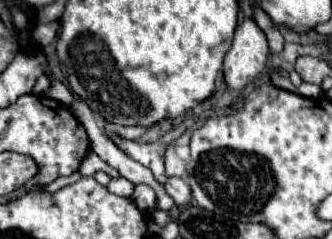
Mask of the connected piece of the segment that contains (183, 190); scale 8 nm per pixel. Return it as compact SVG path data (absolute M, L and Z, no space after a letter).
M169 177L165 183L163 183L167 195L171 195L175 199L177 205L187 205L189 203L189 197L191 197L191 189L189 185L181 179L181 177Z

